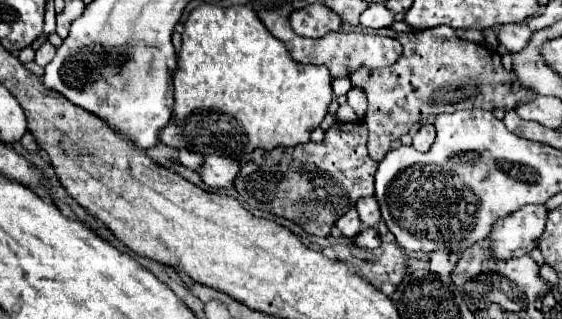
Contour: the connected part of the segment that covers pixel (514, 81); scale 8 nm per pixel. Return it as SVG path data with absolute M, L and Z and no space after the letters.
M432 27L428 31L414 31L414 33L396 33L388 29L388 33L394 39L398 39L404 47L402 57L386 69L372 69L366 71L364 77L360 79L360 69L350 75L350 81L354 87L360 87L368 95L368 113L364 117L370 137L368 137L368 151L374 161L382 161L384 155L390 151L390 143L400 139L410 131L410 127L430 115L440 115L440 113L454 113L460 109L514 109L516 105L524 101L532 101L536 97L534 91L526 89L514 71L506 71L502 65L502 59L496 51L488 49L486 45L480 43L466 43L458 39L456 31L452 27Z

